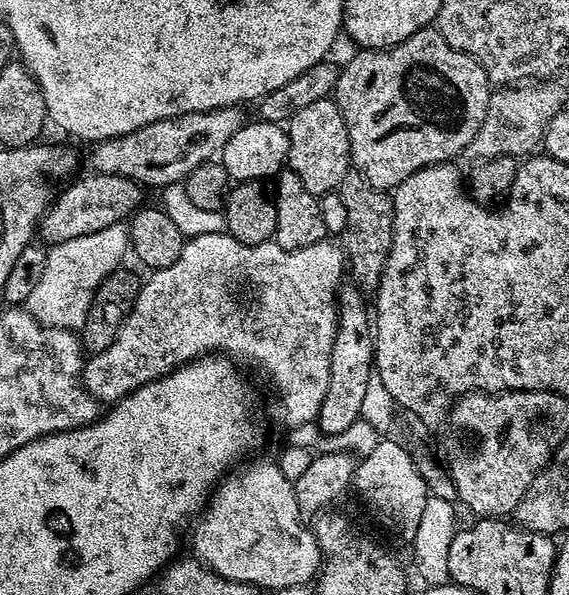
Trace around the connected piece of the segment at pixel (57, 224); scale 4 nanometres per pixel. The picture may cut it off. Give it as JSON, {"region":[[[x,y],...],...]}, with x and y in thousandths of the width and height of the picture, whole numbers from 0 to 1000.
{"region":[[[155,291],[149,301],[139,301],[127,304],[135,308],[121,306],[121,314],[105,329],[100,326],[93,333],[84,353],[70,366],[67,395],[79,402],[70,400],[79,410],[107,408],[130,398],[172,392],[179,385],[193,385],[193,378],[230,370],[255,346],[255,316],[228,297]]]}

